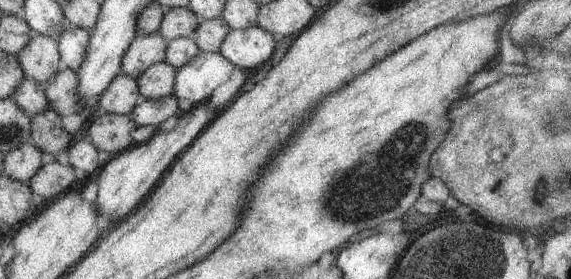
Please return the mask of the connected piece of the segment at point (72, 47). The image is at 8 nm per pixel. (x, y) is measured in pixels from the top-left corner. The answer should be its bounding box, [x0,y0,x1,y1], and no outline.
[58,22,90,73]

